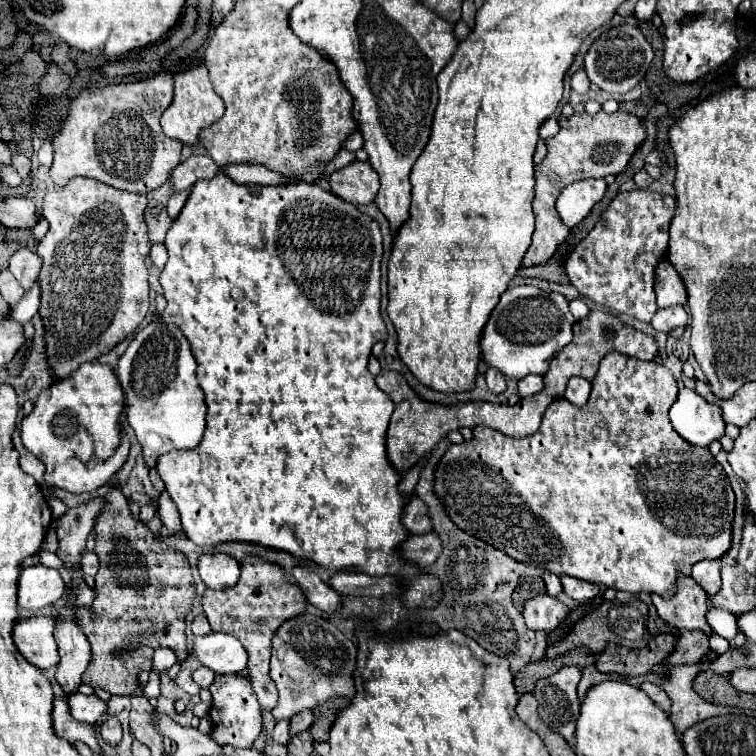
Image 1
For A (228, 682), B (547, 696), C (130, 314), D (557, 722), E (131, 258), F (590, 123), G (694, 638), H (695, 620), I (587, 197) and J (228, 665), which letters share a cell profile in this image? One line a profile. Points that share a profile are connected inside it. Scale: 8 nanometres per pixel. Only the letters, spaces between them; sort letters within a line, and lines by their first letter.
A
B D
C E
F
G
H
I
J

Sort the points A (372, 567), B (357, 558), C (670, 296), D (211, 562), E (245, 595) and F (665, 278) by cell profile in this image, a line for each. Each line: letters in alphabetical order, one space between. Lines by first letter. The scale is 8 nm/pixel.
A B
C F
D
E

